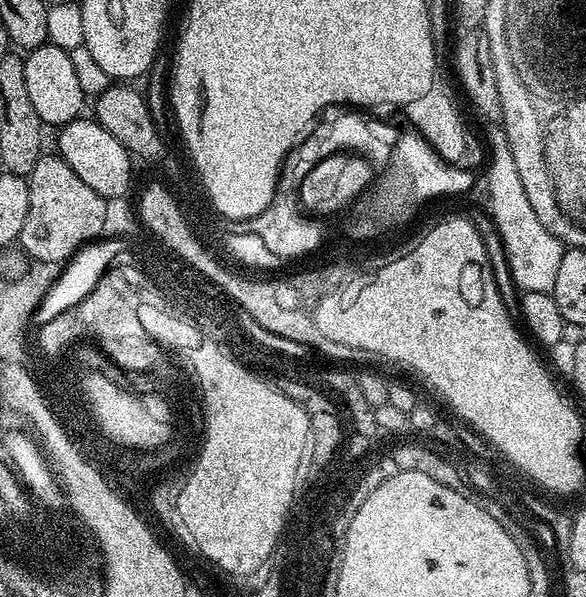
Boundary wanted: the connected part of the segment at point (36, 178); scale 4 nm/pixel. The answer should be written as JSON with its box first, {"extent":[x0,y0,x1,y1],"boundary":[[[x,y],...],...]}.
{"extent":[18,155,105,266],"boundary":[[[41,155],[26,179],[30,210],[26,214],[26,222],[20,231],[18,244],[33,261],[56,266],[59,260],[71,260],[83,246],[105,235],[105,197],[90,190],[90,186],[86,186],[86,182],[82,182],[82,178],[78,178],[78,174],[74,174],[74,170],[70,170],[70,166],[61,160],[59,155]]]}

